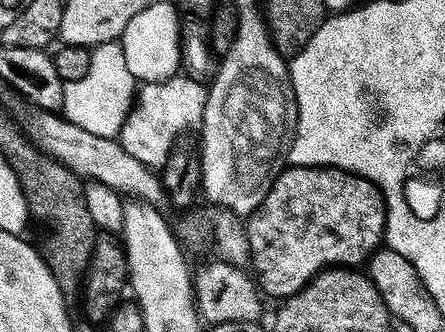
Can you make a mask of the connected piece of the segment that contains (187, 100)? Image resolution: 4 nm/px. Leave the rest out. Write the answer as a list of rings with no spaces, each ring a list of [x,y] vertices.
[[[183,73],[156,83],[144,82],[117,137],[125,151],[151,168],[162,168],[174,150],[175,139],[186,128],[196,130],[203,122],[208,88],[201,84],[200,80]]]

